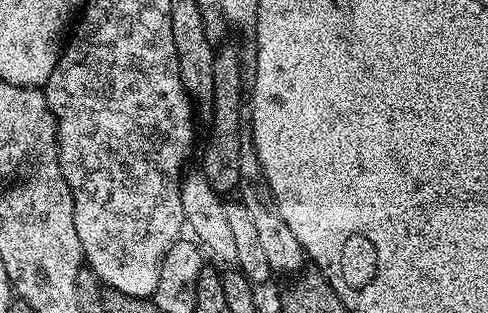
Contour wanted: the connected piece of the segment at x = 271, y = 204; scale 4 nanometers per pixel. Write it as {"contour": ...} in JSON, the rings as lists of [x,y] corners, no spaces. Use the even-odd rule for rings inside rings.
{"contour":[[[249,133],[241,136],[239,173],[241,174],[239,202],[247,209],[247,214],[249,214],[253,224],[255,224],[263,253],[267,257],[267,265],[270,272],[277,274],[278,271],[281,275],[295,274],[294,276],[296,276],[306,266],[304,263],[307,263],[307,256],[305,250],[299,245],[299,241],[295,241],[295,233],[291,233],[291,229],[287,229],[287,221],[283,221],[283,217],[279,213],[277,202],[271,193],[269,184],[262,181],[263,172],[259,165],[259,157],[253,148],[252,134]]]}

